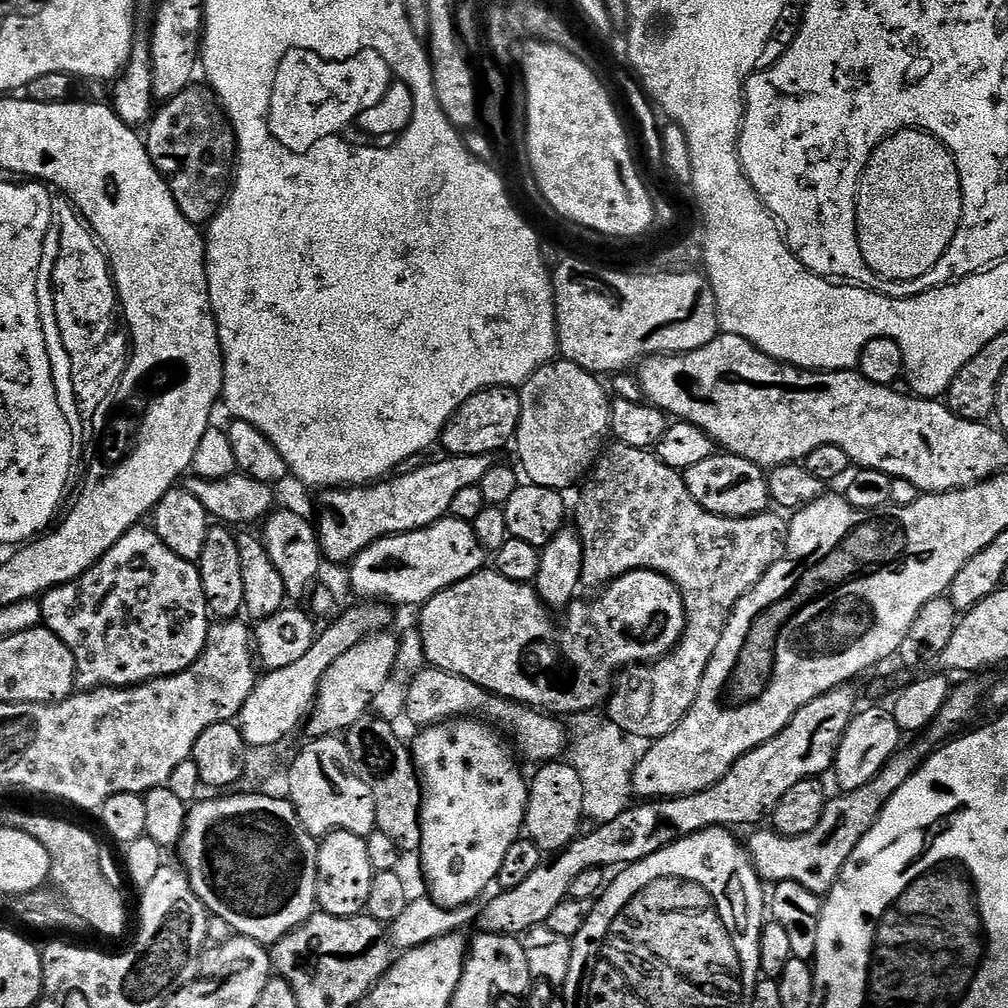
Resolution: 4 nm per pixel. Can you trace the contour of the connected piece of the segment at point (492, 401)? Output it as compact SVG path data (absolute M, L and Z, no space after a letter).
M490 388L476 392L459 410L452 415L450 422L440 433L439 443L444 444L448 456L478 454L492 456L516 435L520 417L520 398L511 388Z

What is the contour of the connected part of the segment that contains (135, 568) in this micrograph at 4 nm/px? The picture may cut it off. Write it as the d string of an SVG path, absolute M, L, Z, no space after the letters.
M137 526L122 534L95 566L77 580L51 588L39 597L38 603L43 627L49 628L74 654L76 688L80 690L134 688L148 680L173 676L203 656L208 641L210 613L199 567L178 558L148 526Z

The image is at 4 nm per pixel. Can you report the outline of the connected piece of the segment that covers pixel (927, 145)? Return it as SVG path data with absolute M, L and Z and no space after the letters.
M905 128L902 132L895 132L894 135L887 136L872 152L872 157L868 159L868 165L860 175L860 185L856 188L856 241L860 244L862 258L866 262L866 266L870 266L870 270L884 280L922 278L922 274L929 272L938 262L938 258L942 258L942 254L946 254L950 242L954 242L954 234L958 234L963 209L962 182L958 174L956 159L953 158L952 152L941 140L936 136L931 136L928 132L921 132L918 128Z

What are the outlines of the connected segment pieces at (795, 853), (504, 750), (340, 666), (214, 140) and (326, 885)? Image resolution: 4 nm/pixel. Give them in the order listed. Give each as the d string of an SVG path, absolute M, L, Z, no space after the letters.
M924 740L918 741L916 748L901 747L888 759L886 766L882 766L882 770L866 782L866 786L858 786L858 790L853 792L840 792L833 800L831 797L824 805L822 822L818 822L818 826L814 826L808 834L784 836L775 830L753 831L756 833L746 840L746 847L761 881L772 880L773 885L787 880L798 882L798 886L806 886L806 890L823 897L838 882L840 871L846 866L850 854L854 854L858 842L862 842L870 826L874 826L886 802L890 802L893 794L919 770L929 752L930 747Z
M457 718L446 720L443 724L432 724L428 728L421 728L415 734L417 736L410 740L410 751L412 753L412 764L416 768L416 779L420 781L420 829L422 830L422 838L420 839L418 853L422 874L425 876L425 884L428 887L427 897L435 902L438 907L457 909L479 901L481 899L479 896L491 884L497 883L502 870L502 861L506 858L506 850L510 850L510 846L514 846L514 842L521 839L522 833L525 831L524 815L528 809L530 784L526 776L524 780L523 774L520 773L519 766L521 767L521 765L518 763L509 741L491 723L485 722L483 719Z
M375 632L350 646L350 650L346 650L346 654L338 658L338 662L328 667L326 674L320 679L316 699L306 720L309 737L319 738L343 733L351 724L369 715L374 696L394 676L399 644L396 632Z
M189 86L173 100L159 105L147 125L146 143L154 166L167 179L168 189L178 202L178 210L182 210L191 224L204 226L220 211L226 199L238 149L236 133L216 93L207 86L196 87Z
M330 832L316 850L316 902L321 912L332 916L359 916L367 909L373 868L365 837L349 832Z

